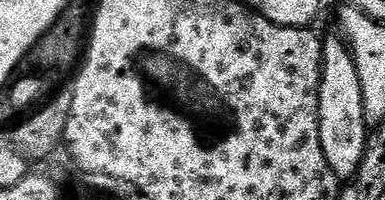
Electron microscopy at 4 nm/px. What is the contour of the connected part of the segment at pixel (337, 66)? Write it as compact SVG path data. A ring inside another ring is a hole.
M324 37L322 44L323 60L317 108L321 152L325 152L325 160L329 168L333 168L336 176L341 180L349 180L357 172L365 156L365 144L369 133L367 113L361 96L361 80L357 76L357 66L354 56L351 55L351 47L342 37Z

